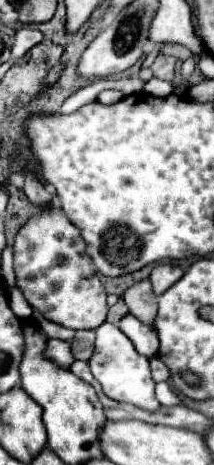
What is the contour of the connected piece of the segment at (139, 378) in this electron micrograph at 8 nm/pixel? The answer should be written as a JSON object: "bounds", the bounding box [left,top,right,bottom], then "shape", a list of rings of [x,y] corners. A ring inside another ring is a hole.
{"bounds":[90,321,160,411],"shape":[[[106,321],[96,329],[96,349],[90,359],[90,369],[110,399],[126,401],[146,411],[158,409],[160,403],[154,397],[154,381],[150,375],[148,357],[136,353],[132,341],[118,329],[118,325]]]}

